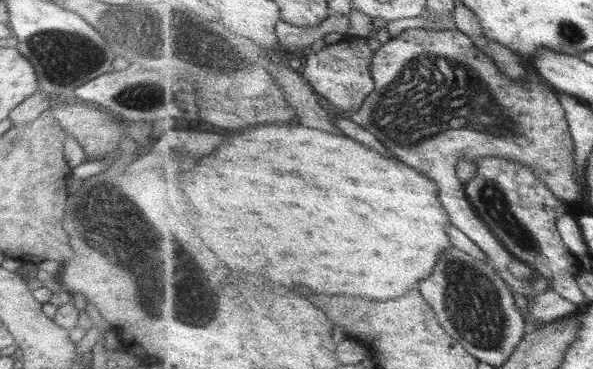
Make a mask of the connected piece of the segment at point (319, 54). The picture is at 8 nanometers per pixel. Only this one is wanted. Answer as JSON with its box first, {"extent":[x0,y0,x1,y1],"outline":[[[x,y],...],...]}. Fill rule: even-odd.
{"extent":[304,36,376,115],"outline":[[[359,36],[346,39],[340,44],[327,44],[320,51],[308,52],[304,76],[319,94],[335,106],[335,111],[344,115],[356,113],[364,107],[364,103],[376,89],[372,72],[375,53],[367,38]]]}

